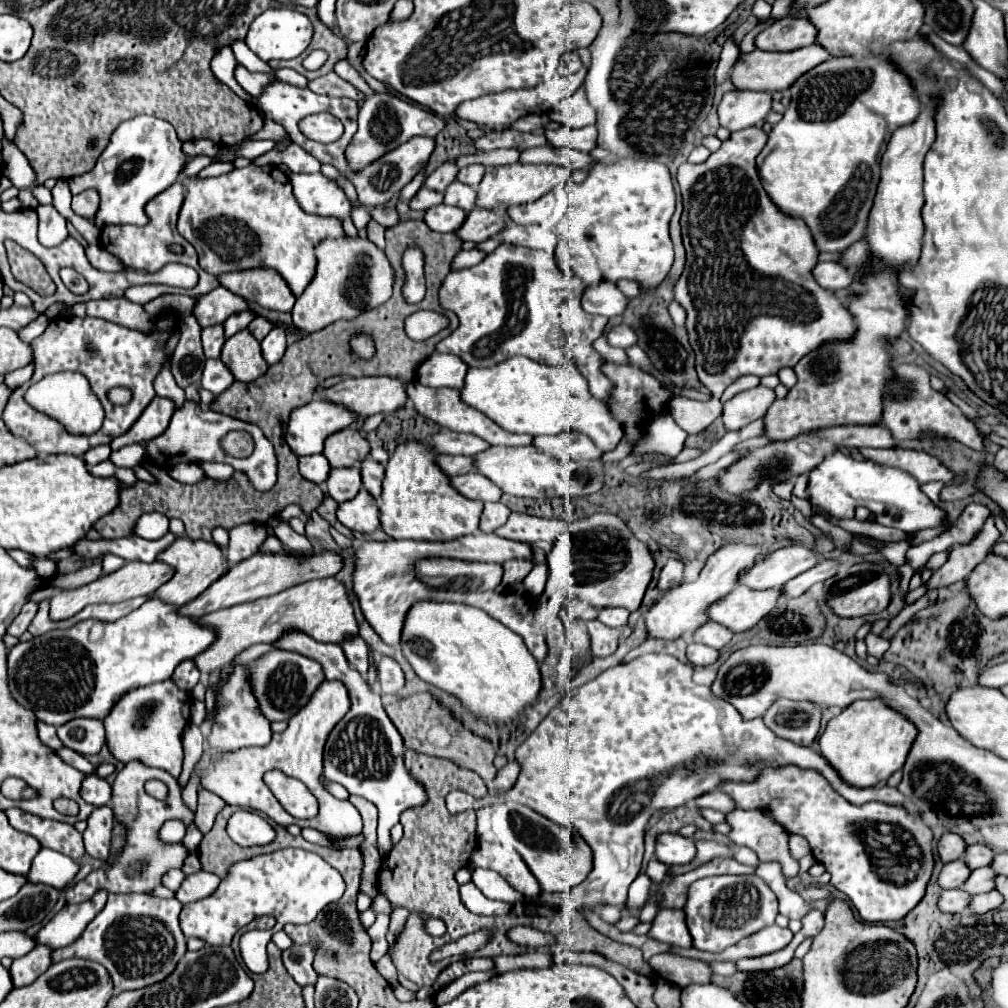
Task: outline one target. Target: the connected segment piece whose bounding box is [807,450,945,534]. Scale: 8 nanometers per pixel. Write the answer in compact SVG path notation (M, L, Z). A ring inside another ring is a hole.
M839 452L831 454L811 470L811 480L809 480L809 496L811 496L811 506L827 512L831 520L849 520L855 514L855 506L867 506L875 516L877 522L883 526L899 528L907 534L925 530L925 528L939 528L945 524L945 512L933 504L921 490L919 484L913 476L897 470L897 468L887 468L879 466L871 460L853 460L849 454Z

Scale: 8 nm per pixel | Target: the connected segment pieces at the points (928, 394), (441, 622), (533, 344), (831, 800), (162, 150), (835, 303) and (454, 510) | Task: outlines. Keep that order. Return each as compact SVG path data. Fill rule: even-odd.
M899 364L895 372L901 380L909 382L911 386L911 394L905 400L899 400L899 402L885 400L883 424L891 430L891 436L895 440L919 440L921 434L931 432L935 436L953 438L973 450L985 450L985 442L983 442L985 438L979 432L979 428L971 420L967 420L951 400L947 400L943 394L939 394L929 386L929 374L925 368L919 368L915 364Z
M417 600L405 614L405 624L401 632L401 650L407 662L413 666L417 676L449 694L461 698L461 702L479 718L493 722L509 722L519 716L519 712L537 700L541 690L539 664L529 654L521 636L511 632L507 626L491 618L485 610L459 604L459 602L435 602Z
M503 242L491 254L487 254L477 266L447 274L439 292L439 302L443 308L453 310L459 316L459 328L441 344L437 344L437 352L455 354L467 366L479 368L497 366L513 356L527 356L547 366L561 366L565 362L573 362L579 368L579 372L587 378L589 392L601 400L609 394L611 382L605 378L605 374L601 374L599 366L603 358L593 350L593 340L603 334L607 318L587 314L581 308L583 292L585 292L583 282L577 276L561 272L553 254Z
M795 764L777 768L765 766L753 782L721 782L719 790L731 796L737 808L763 810L787 834L799 834L807 838L813 856L833 876L833 886L853 902L865 922L901 920L923 898L925 886L933 872L933 834L923 824L923 820L917 814L911 814L907 808L897 808L881 802L855 806L837 794L817 770L803 770Z
M135 116L125 120L113 132L109 146L101 154L101 160L97 160L95 168L87 174L91 182L101 182L99 210L91 222L97 228L119 224L145 226L149 222L145 204L177 180L183 164L185 156L181 152L181 140L169 122L155 116Z
M745 128L733 132L703 164L685 162L677 170L677 182L683 194L681 236L687 262L673 288L673 300L687 312L685 328L697 356L695 368L701 384L715 398L721 398L723 390L743 374L755 374L759 378L777 374L783 366L795 366L809 350L815 350L823 342L849 338L855 330L845 302L833 296L831 290L821 288L811 276L819 252L809 228L801 220L781 214L759 182L755 158L765 142L767 134L761 128Z
M407 442L397 446L395 454L385 466L383 492L379 498L379 520L387 536L427 540L427 542L449 542L467 534L477 532L477 524L483 512L483 504L457 494L449 486L449 478L437 470L435 456L429 446Z

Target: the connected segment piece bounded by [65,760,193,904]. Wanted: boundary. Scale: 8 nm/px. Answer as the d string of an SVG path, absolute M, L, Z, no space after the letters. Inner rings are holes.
M135 760L135 762L127 762L121 772L117 774L115 782L113 782L113 798L111 798L111 808L115 812L115 820L117 822L125 822L129 828L129 842L123 850L123 854L115 860L115 864L111 864L107 870L99 868L95 872L91 872L85 880L77 882L75 886L67 888L65 892L65 900L67 904L79 904L89 900L99 888L105 888L107 892L149 892L155 886L161 884L161 874L165 874L165 870L169 868L181 868L183 860L187 856L187 850L181 844L169 844L167 848L161 846L161 842L157 842L157 830L161 828L161 824L169 818L179 818L185 824L193 822L193 812L183 804L181 800L181 788L177 784L177 780L173 776L169 776L165 770L159 768L149 768L143 762ZM147 780L163 780L165 786L169 788L167 798L165 800L157 800L153 796L149 796L145 792L145 782ZM143 862L143 870L139 874L131 874L131 866Z

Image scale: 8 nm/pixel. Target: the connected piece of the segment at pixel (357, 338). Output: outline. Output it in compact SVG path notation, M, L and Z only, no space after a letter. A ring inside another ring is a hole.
M355 332L349 340L353 352L361 358L361 360L371 360L375 356L375 342L369 334L363 334L363 332Z

